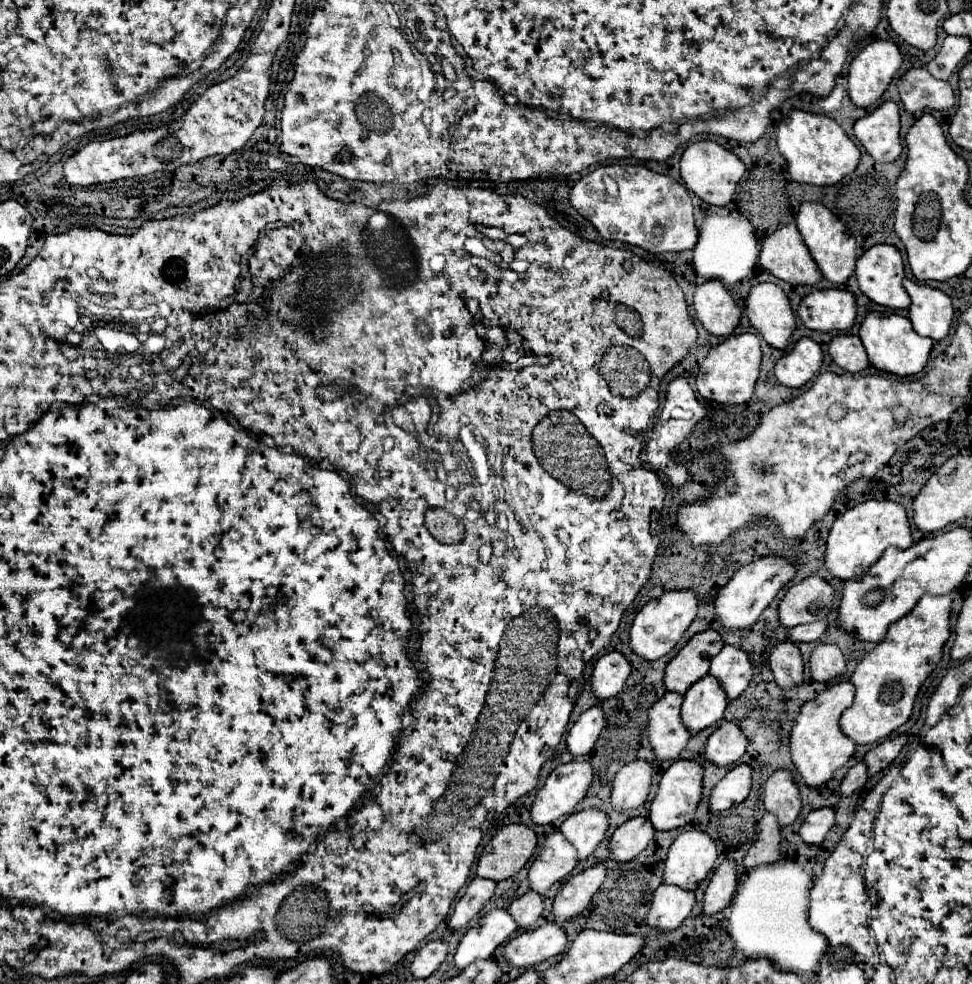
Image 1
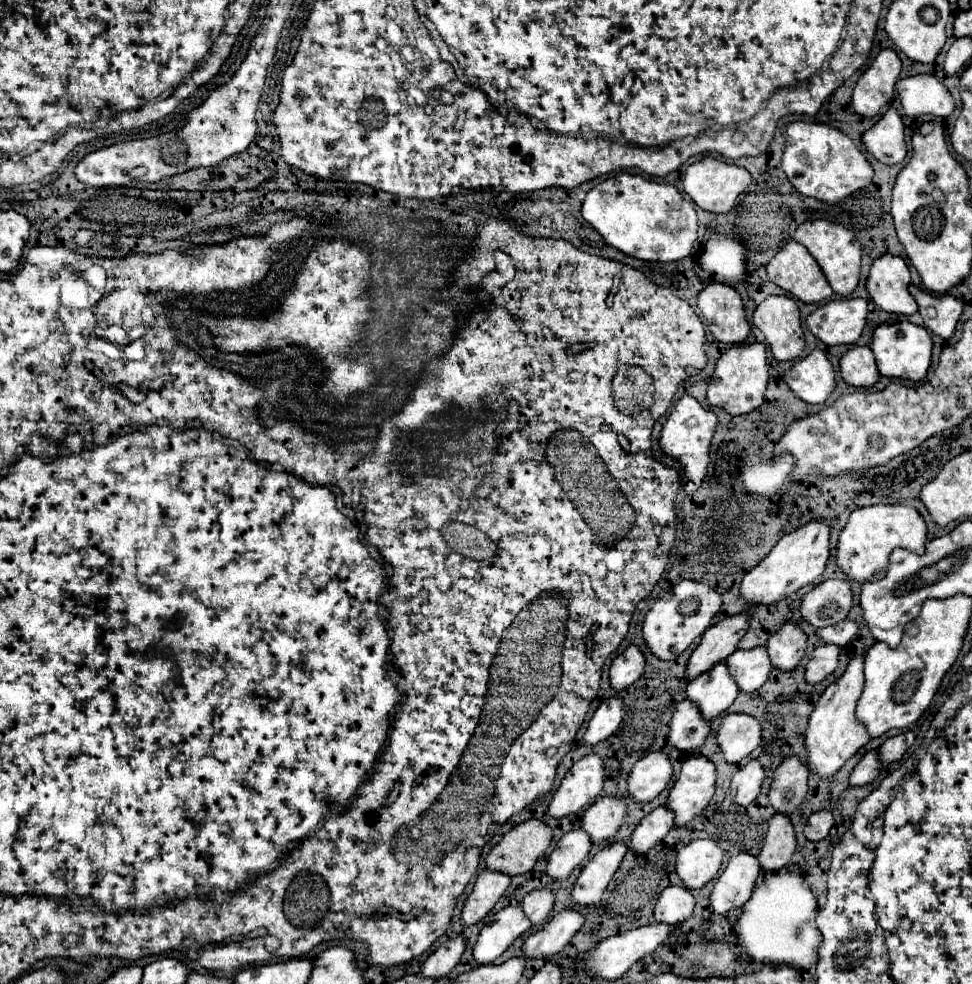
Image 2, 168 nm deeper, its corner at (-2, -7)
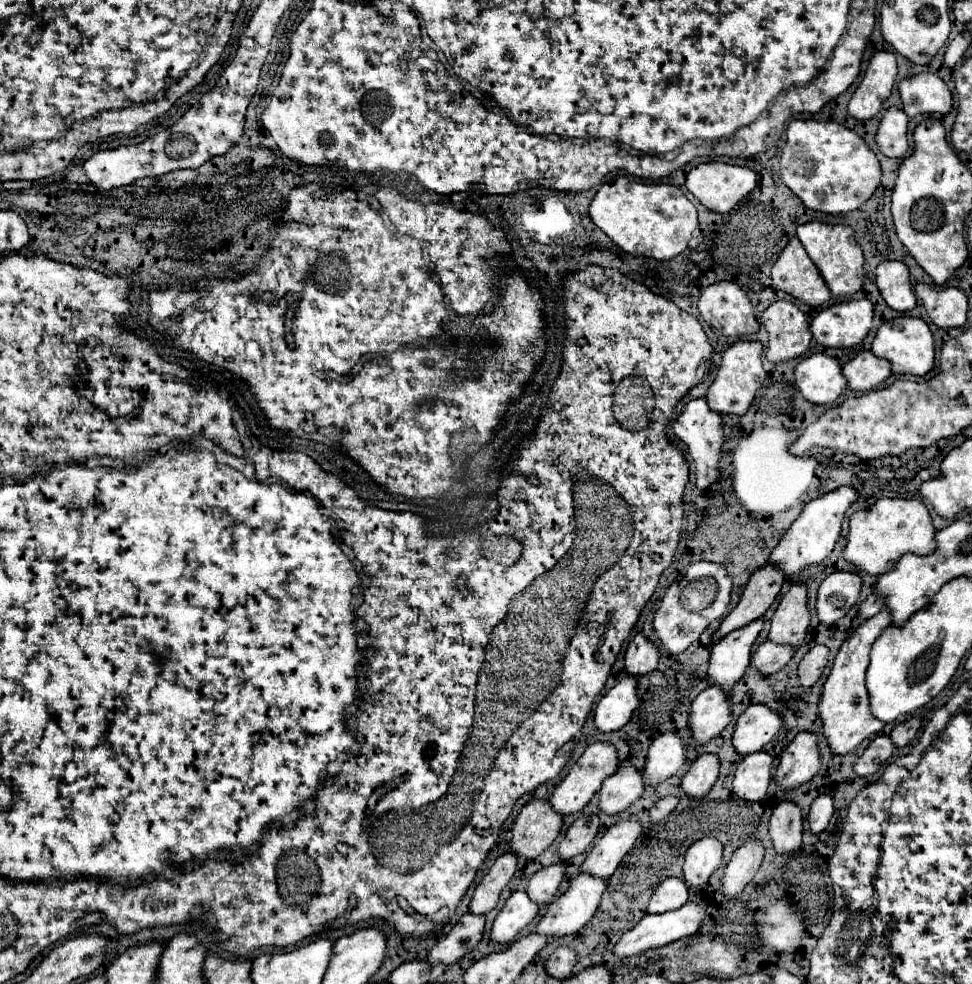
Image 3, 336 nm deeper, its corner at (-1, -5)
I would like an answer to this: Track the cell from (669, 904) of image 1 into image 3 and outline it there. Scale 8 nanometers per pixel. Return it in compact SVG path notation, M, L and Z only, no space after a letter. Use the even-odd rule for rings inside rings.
M669 877L655 889L649 901L647 913L667 913L667 911L683 907L687 901L689 901L687 885L681 879Z

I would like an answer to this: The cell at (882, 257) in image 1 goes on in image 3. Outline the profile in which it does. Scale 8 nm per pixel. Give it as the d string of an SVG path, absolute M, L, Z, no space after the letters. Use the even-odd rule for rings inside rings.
M883 261L875 271L875 283L885 303L899 311L911 311L917 303L909 281L909 269L903 261Z

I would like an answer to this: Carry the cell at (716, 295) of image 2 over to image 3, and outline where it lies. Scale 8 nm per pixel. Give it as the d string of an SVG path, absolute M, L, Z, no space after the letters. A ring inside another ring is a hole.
M719 281L703 289L699 313L715 333L725 337L745 337L759 331L751 301L739 285L729 281Z

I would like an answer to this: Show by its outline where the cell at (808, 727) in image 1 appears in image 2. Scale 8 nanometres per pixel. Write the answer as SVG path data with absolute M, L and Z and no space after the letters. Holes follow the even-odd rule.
M864 653L854 655L844 671L844 675L826 687L820 695L814 711L810 713L810 723L806 729L806 749L808 749L808 767L820 777L832 777L860 747L870 741L866 727L856 719L856 703L864 689Z

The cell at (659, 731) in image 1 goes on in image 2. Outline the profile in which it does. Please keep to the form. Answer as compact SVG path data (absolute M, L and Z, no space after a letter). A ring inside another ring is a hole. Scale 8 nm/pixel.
M684 699L678 703L670 723L670 741L678 751L698 749L706 741L710 731L712 731L710 723L702 717L694 701Z

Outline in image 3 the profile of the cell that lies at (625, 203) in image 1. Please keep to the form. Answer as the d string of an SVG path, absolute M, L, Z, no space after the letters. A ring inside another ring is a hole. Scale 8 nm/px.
M621 175L613 183L603 183L589 205L593 223L611 237L623 251L657 261L669 261L687 249L697 229L697 209L675 185L639 183Z

